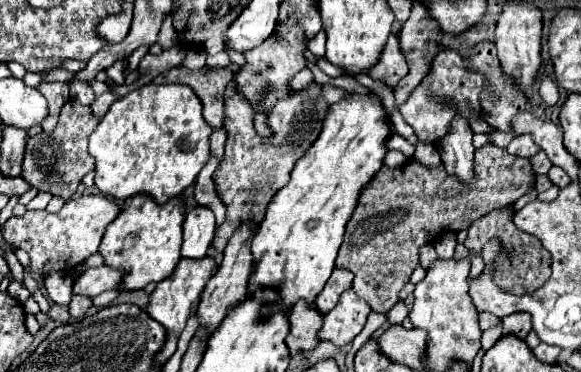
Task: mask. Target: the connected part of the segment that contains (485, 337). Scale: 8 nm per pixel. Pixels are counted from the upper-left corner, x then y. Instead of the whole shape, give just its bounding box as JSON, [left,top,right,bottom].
[481,319,503,351]

